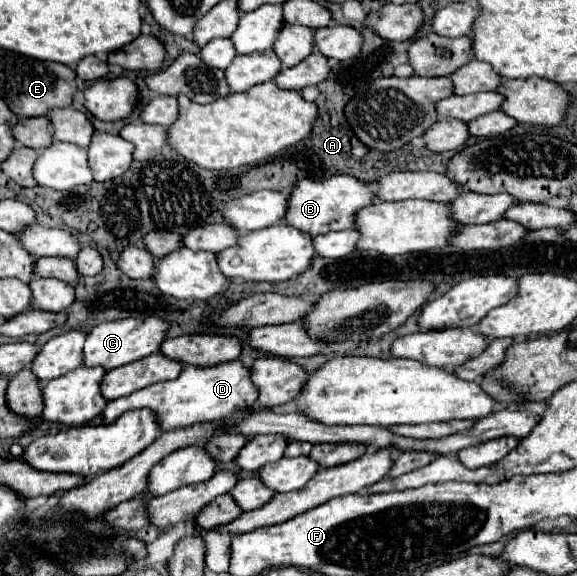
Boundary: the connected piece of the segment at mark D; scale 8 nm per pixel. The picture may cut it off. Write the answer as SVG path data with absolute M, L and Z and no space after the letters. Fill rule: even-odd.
M228 361L216 367L184 365L182 373L174 381L148 385L136 393L118 397L116 401L108 401L102 413L102 423L112 423L122 413L132 409L152 409L152 413L156 411L156 419L162 431L186 429L194 423L222 421L238 411L244 411L256 403L256 397L258 389L250 381L250 367L246 369L246 365L240 361Z

